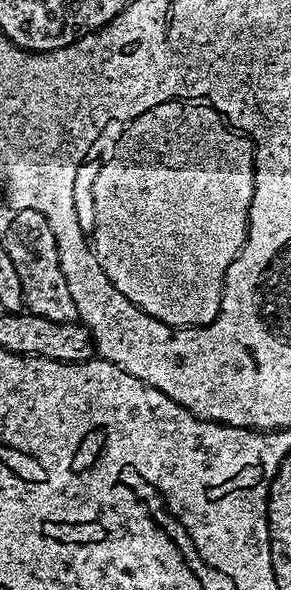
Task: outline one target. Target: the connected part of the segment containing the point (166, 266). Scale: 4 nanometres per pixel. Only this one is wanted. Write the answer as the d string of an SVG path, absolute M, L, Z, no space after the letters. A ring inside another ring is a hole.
M179 100L156 104L156 108L148 108L131 122L125 123L122 135L114 146L114 155L105 163L99 165L96 184L94 185L94 208L96 218L92 231L92 249L98 258L100 268L104 268L104 276L112 280L116 292L120 296L128 296L136 308L140 308L148 316L160 320L171 328L187 326L207 326L216 320L220 312L222 285L228 272L228 264L240 252L246 239L246 223L250 220L250 201L254 195L254 144L249 138L235 132L225 118L211 106L198 100Z

